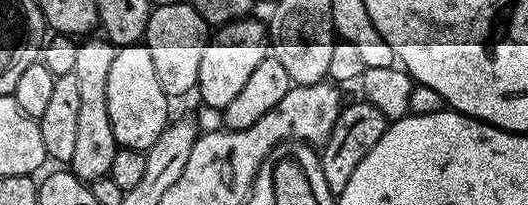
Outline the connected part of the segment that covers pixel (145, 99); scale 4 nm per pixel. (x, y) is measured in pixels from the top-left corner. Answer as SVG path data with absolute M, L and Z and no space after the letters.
M146 43L121 45L116 48L109 70L108 94L109 123L113 125L116 146L144 151L153 147L153 143L157 143L160 135L167 130L169 99L165 91L161 91L157 67L153 67L153 55L149 55Z

